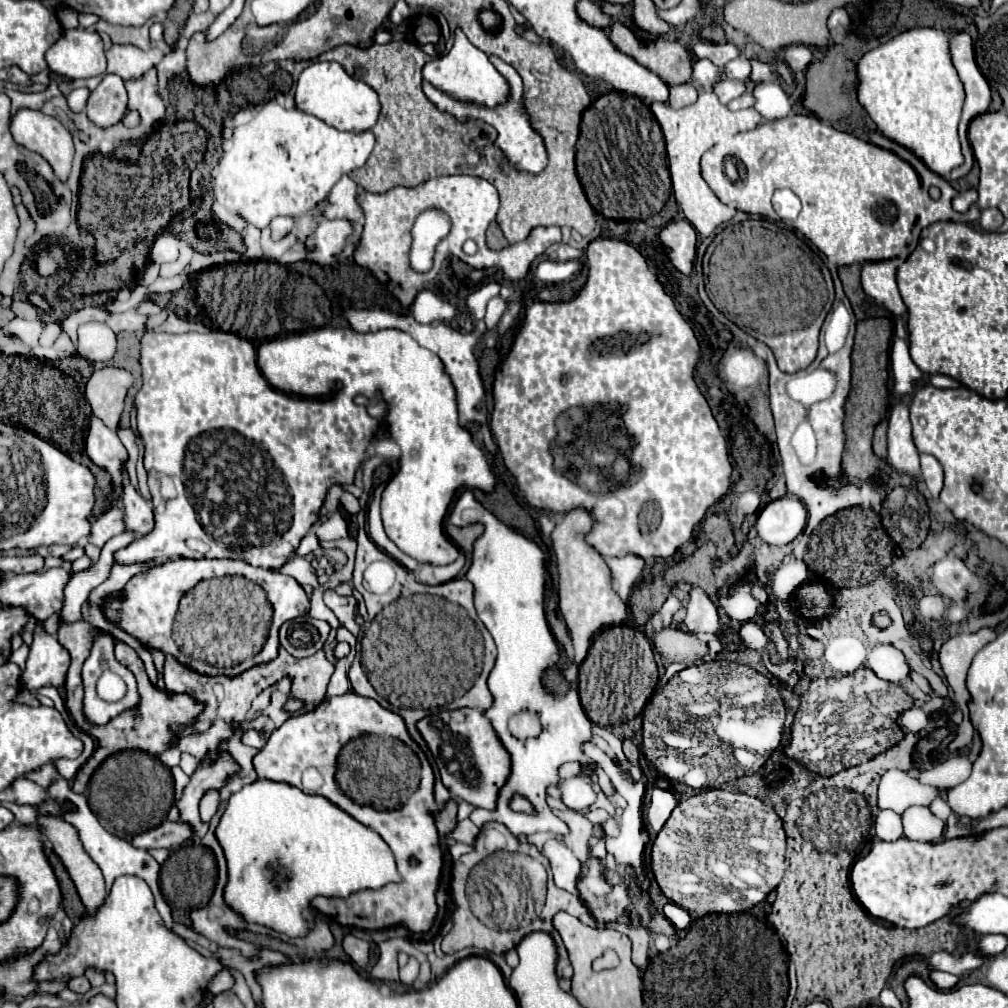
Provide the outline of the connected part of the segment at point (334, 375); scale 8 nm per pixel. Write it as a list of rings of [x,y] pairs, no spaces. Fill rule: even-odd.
[[[322,327],[300,335],[270,339],[258,345],[256,351],[258,351],[258,367],[274,389],[310,399],[328,397],[336,389],[336,383],[342,381],[342,371],[368,367],[368,373],[374,373],[374,403],[378,401],[378,395],[384,403],[388,403],[388,413],[378,421],[386,425],[390,439],[400,447],[400,467],[394,473],[394,477],[386,483],[380,501],[384,531],[402,553],[410,555],[418,563],[430,563],[430,565],[454,563],[460,555],[460,549],[446,537],[442,527],[448,507],[456,491],[462,487],[492,493],[496,487],[496,477],[490,469],[484,451],[474,443],[472,433],[458,425],[456,391],[452,387],[450,377],[444,371],[442,361],[432,351],[420,347],[408,333],[394,329],[386,329],[378,333],[358,333],[348,327]]]

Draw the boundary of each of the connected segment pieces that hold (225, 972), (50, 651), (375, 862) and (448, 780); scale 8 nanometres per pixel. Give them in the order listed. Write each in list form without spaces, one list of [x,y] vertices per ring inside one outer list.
[[[222,969],[222,971],[218,971],[216,975],[214,975],[214,979],[208,983],[208,989],[214,993],[214,995],[218,995],[218,993],[222,993],[222,991],[228,991],[228,989],[232,989],[234,987],[234,975],[232,975],[232,971],[230,969]]]
[[[38,627],[22,673],[22,687],[32,693],[40,687],[62,687],[68,667],[70,653],[56,641],[56,637],[46,635],[42,627]]]
[[[258,779],[256,783],[244,785],[236,791],[216,827],[216,839],[228,863],[228,881],[224,887],[226,905],[246,923],[258,923],[288,937],[308,935],[310,923],[304,911],[308,911],[314,897],[350,897],[356,891],[378,889],[398,881],[392,851],[378,833],[352,819],[328,799],[320,795],[306,795],[286,783]]]
[[[460,709],[460,713],[464,715],[462,721],[454,721],[448,711],[428,715],[418,723],[418,729],[438,763],[444,787],[460,801],[494,811],[498,791],[502,791],[510,777],[510,753],[502,747],[490,719],[482,711]]]

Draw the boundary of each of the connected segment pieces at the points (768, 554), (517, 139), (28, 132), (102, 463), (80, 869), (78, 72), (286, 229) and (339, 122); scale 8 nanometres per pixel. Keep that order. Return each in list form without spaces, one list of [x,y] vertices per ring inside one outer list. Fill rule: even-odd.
[[[756,539],[756,577],[764,589],[770,587],[770,579],[776,573],[782,559],[792,553],[792,545],[772,547],[760,539]]]
[[[490,57],[490,63],[496,67],[496,71],[506,79],[508,87],[510,87],[510,93],[508,93],[508,99],[506,103],[500,103],[498,107],[486,107],[486,105],[480,105],[480,103],[472,103],[472,101],[460,101],[460,99],[452,99],[448,95],[446,97],[446,103],[448,105],[454,105],[454,115],[458,119],[468,119],[468,117],[474,117],[474,119],[482,119],[486,123],[490,123],[496,131],[498,131],[498,139],[496,139],[496,145],[506,153],[508,161],[522,169],[522,171],[530,171],[530,173],[540,173],[544,167],[546,167],[546,147],[544,147],[544,141],[542,137],[532,129],[524,109],[522,109],[522,79],[520,75],[516,73],[516,69],[508,63],[504,63],[502,59],[498,57]]]
[[[18,109],[12,117],[10,117],[10,133],[14,137],[16,143],[24,145],[30,151],[40,153],[54,169],[56,177],[66,181],[68,173],[70,173],[70,165],[72,165],[72,157],[74,157],[74,145],[72,145],[72,135],[70,131],[54,117],[44,115],[42,111],[34,111],[34,109]]]
[[[90,415],[90,421],[88,421],[88,437],[86,437],[86,453],[88,457],[98,465],[98,467],[104,467],[110,475],[112,475],[112,483],[116,489],[122,487],[122,473],[120,469],[124,467],[124,461],[126,461],[126,449],[124,445],[120,443],[116,431],[108,429],[102,419],[98,419],[96,415]]]
[[[40,815],[40,819],[38,819],[36,825],[44,831],[46,839],[52,843],[54,853],[56,853],[56,855],[62,859],[62,863],[66,865],[66,869],[68,869],[68,873],[70,873],[70,877],[72,877],[76,889],[78,889],[78,895],[80,895],[82,903],[86,905],[86,909],[88,909],[88,911],[96,911],[96,909],[104,903],[104,899],[106,899],[106,887],[104,887],[102,871],[98,871],[98,865],[96,865],[96,863],[86,855],[86,851],[82,849],[82,843],[80,843],[80,839],[78,839],[78,831],[76,831],[68,821],[58,819],[58,817],[42,817],[42,815]]]
[[[70,29],[46,53],[48,67],[68,79],[88,79],[106,73],[104,43],[96,31]]]
[[[276,217],[270,225],[270,231],[272,231],[272,241],[278,241],[282,239],[284,235],[288,235],[294,227],[294,219],[292,217]]]
[[[310,63],[310,67],[306,67],[300,75],[298,81],[298,91],[296,91],[296,107],[320,117],[322,121],[326,121],[328,125],[340,129],[340,131],[366,131],[372,129],[372,125],[378,119],[378,111],[380,111],[380,103],[378,103],[378,95],[374,93],[372,87],[368,87],[366,83],[352,79],[338,63]]]

